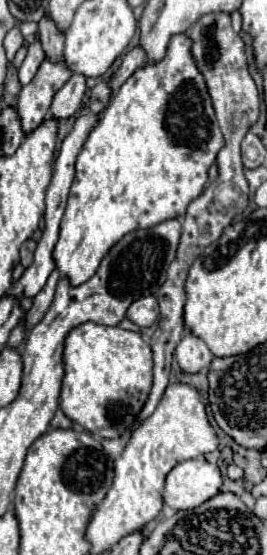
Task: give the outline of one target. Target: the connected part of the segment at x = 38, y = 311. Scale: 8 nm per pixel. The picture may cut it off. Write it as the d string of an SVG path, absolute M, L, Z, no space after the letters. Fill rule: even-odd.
M54 269L54 271L50 273L44 289L32 299L32 309L26 311L26 327L28 327L28 329L32 329L32 327L44 317L46 309L50 307L50 301L52 301L52 297L54 297L54 289L56 289L58 279L60 279L60 271Z

